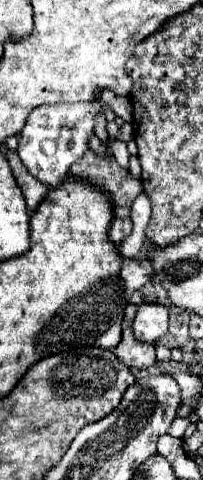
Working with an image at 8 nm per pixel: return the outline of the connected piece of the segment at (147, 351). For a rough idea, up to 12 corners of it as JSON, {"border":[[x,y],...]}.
{"border":[[131,328],[113,352],[129,368],[155,364],[155,348]]}

